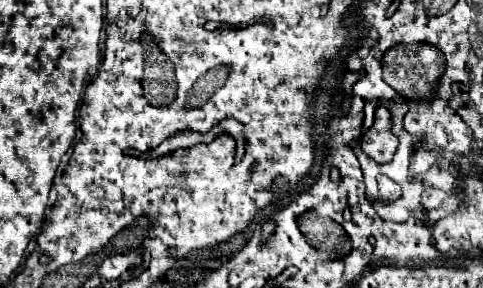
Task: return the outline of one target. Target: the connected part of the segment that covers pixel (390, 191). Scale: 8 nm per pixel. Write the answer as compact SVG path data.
M380 174L377 177L378 189L384 201L396 201L402 197L402 188L389 177Z

